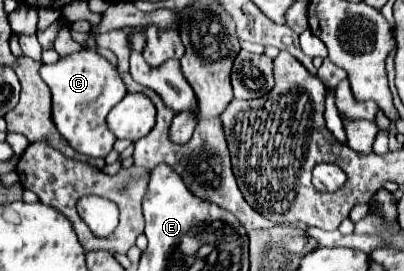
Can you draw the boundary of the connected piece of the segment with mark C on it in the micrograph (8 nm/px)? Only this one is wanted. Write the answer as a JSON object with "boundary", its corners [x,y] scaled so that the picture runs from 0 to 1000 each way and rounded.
{"boundary":[[[203,181],[198,196],[149,210],[134,240],[104,240],[99,284],[129,336],[129,446],[149,498],[203,572],[262,579],[287,520],[262,469],[262,424],[312,351],[292,262],[238,188]]]}

